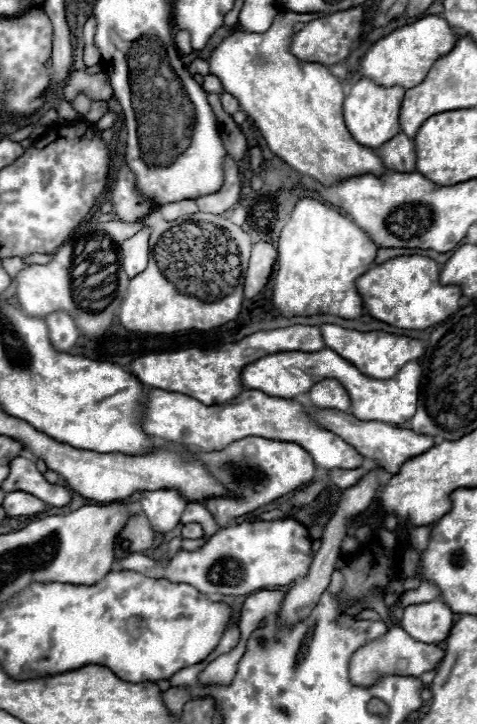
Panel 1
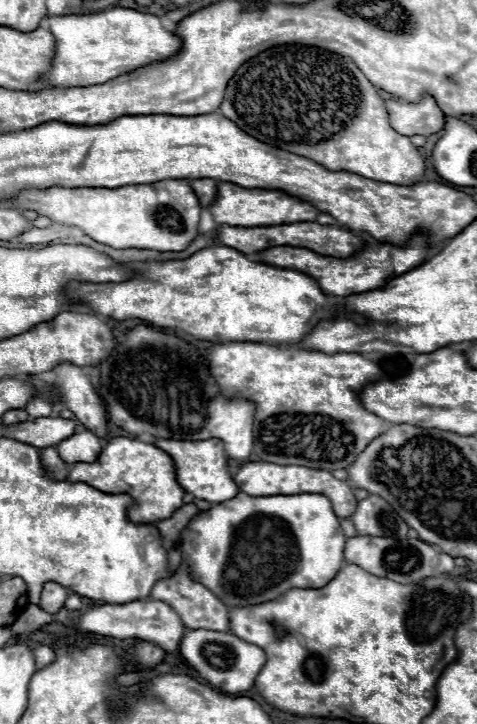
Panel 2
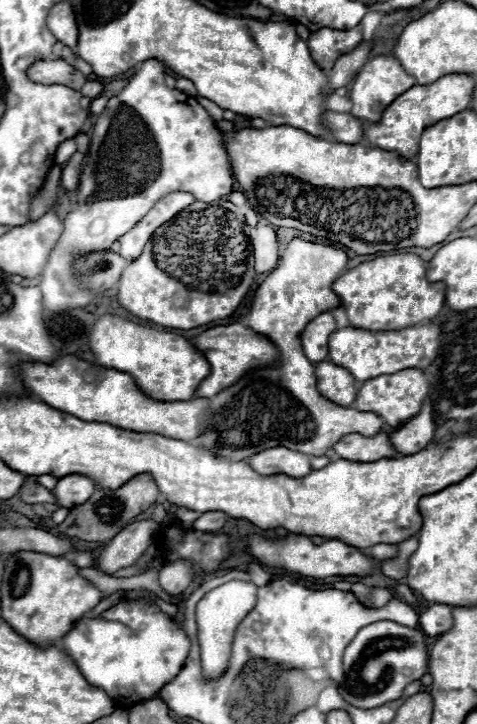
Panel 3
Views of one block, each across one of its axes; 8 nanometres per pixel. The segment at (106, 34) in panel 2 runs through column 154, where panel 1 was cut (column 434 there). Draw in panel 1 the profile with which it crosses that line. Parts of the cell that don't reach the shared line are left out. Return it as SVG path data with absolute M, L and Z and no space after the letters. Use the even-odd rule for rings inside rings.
M426 16L414 24L402 26L398 30L394 30L392 34L388 34L386 38L380 38L362 58L360 62L360 70L364 78L370 78L374 84L378 86L402 86L402 88L414 88L418 86L428 70L432 68L432 64L448 54L454 44L458 40L458 32L454 32L446 20L438 18L438 16Z

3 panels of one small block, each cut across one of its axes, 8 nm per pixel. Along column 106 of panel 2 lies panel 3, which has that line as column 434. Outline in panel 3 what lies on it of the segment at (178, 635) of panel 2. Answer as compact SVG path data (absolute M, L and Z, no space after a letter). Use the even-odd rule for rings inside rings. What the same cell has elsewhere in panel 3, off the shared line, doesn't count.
M432 604L432 606L424 608L418 616L420 616L420 620L418 620L420 622L420 628L428 636L440 636L454 622L452 608L446 606L446 604Z

